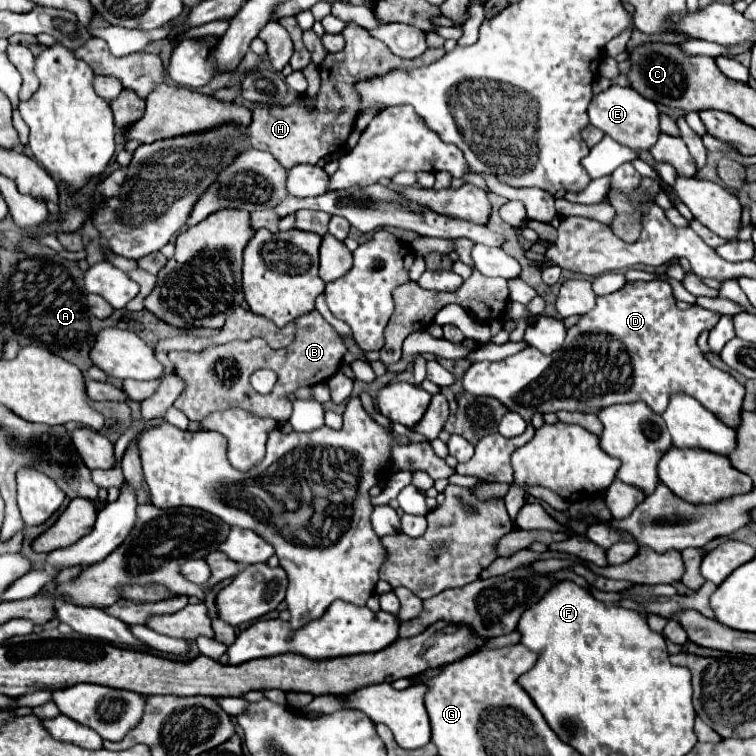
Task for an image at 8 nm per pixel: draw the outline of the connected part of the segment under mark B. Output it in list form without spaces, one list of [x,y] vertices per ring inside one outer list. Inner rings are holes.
[[[318,311],[298,317],[296,321],[296,337],[290,347],[272,349],[260,337],[250,341],[232,341],[226,345],[210,347],[200,353],[188,351],[170,351],[168,359],[174,363],[176,375],[186,381],[186,391],[176,399],[176,407],[190,419],[202,421],[214,411],[224,411],[230,407],[248,409],[260,417],[272,417],[278,423],[286,423],[292,415],[290,395],[298,387],[308,387],[316,383],[326,383],[332,375],[338,373],[344,353],[348,351],[342,337],[334,331],[330,323]],[[256,369],[272,369],[278,373],[278,381],[270,395],[260,395],[250,385],[250,375]]]

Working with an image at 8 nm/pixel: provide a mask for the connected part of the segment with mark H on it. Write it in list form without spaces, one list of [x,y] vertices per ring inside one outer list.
[[[348,23],[348,27],[342,31],[346,39],[346,47],[338,53],[332,53],[324,59],[320,65],[320,75],[322,75],[322,87],[316,95],[316,99],[304,101],[294,101],[288,107],[282,109],[264,108],[257,106],[254,109],[252,125],[248,129],[250,143],[254,149],[268,151],[274,155],[274,159],[290,169],[296,163],[318,163],[318,159],[328,157],[340,149],[344,149],[348,135],[354,129],[356,123],[356,91],[354,85],[360,79],[368,79],[372,75],[388,73],[398,67],[422,67],[430,65],[432,61],[438,61],[446,51],[444,47],[440,49],[426,49],[424,55],[412,61],[404,61],[396,57],[382,41],[370,37],[366,29],[362,29],[356,23]]]

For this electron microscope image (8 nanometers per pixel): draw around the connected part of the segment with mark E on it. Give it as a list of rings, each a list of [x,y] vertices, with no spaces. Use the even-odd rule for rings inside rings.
[[[608,87],[606,91],[594,95],[588,107],[588,117],[594,127],[598,127],[604,135],[610,135],[620,145],[626,145],[630,149],[650,149],[656,141],[660,131],[660,111],[656,103],[640,97],[632,87]]]

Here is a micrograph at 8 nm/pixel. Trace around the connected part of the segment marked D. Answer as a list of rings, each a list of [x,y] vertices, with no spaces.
[[[628,281],[622,289],[610,293],[610,295],[602,295],[602,297],[596,297],[596,307],[582,315],[578,319],[578,323],[574,327],[568,329],[568,335],[566,335],[566,343],[570,343],[568,347],[564,347],[564,359],[562,359],[562,349],[560,351],[554,351],[550,355],[544,355],[540,351],[536,351],[534,347],[526,347],[524,351],[512,355],[512,357],[506,357],[504,361],[480,361],[480,363],[474,363],[466,375],[462,377],[462,385],[466,391],[470,391],[472,395],[488,395],[488,397],[496,397],[498,401],[502,401],[508,409],[512,411],[518,411],[528,423],[530,423],[530,417],[532,413],[540,411],[540,413],[548,413],[548,411],[560,411],[560,409],[566,409],[566,411],[580,411],[580,413],[598,413],[600,409],[608,407],[608,405],[616,405],[616,403],[632,403],[632,401],[644,401],[648,407],[652,407],[656,413],[664,413],[664,409],[668,407],[668,399],[672,393],[686,393],[686,395],[692,395],[694,399],[698,399],[702,405],[706,405],[708,411],[712,411],[720,421],[724,421],[726,425],[736,425],[736,417],[740,417],[740,409],[742,409],[742,399],[744,399],[744,385],[740,385],[730,373],[714,367],[706,357],[704,353],[700,351],[698,347],[698,337],[702,331],[708,331],[710,327],[714,327],[720,319],[720,313],[714,313],[714,311],[708,311],[708,309],[702,309],[702,307],[690,307],[686,311],[680,311],[674,303],[674,295],[672,295],[672,287],[666,283],[666,281]]]

